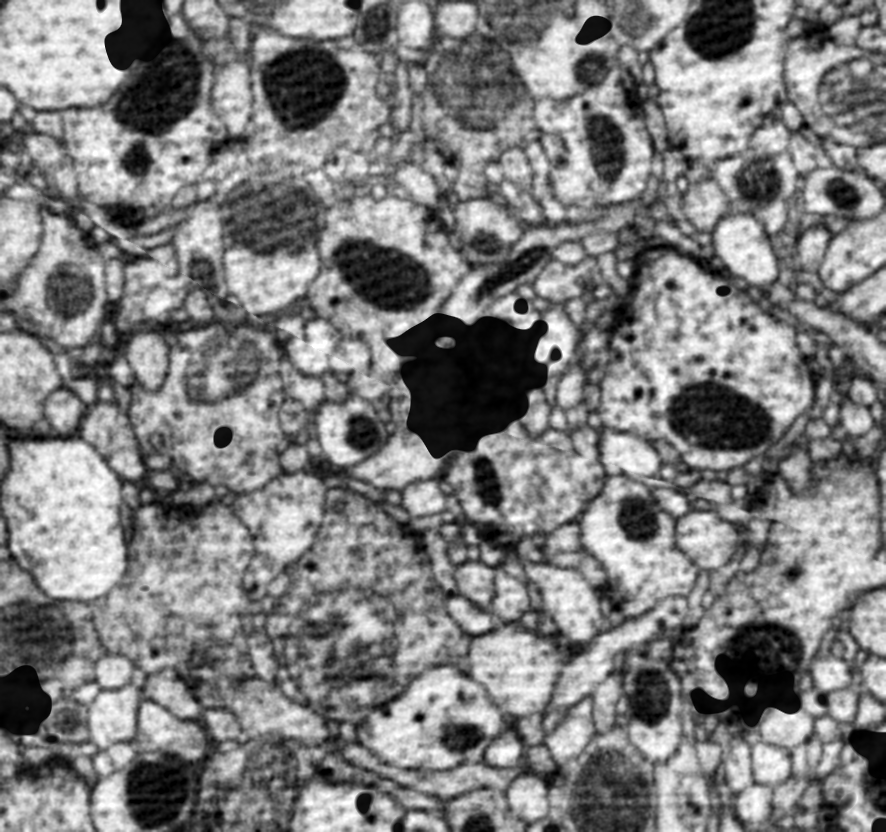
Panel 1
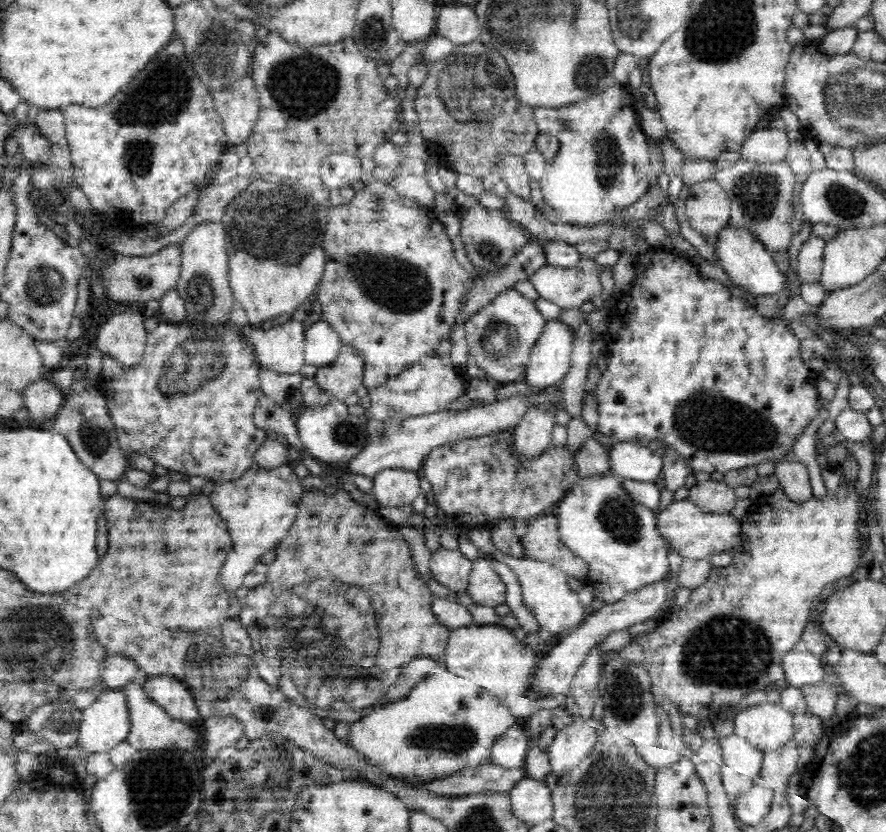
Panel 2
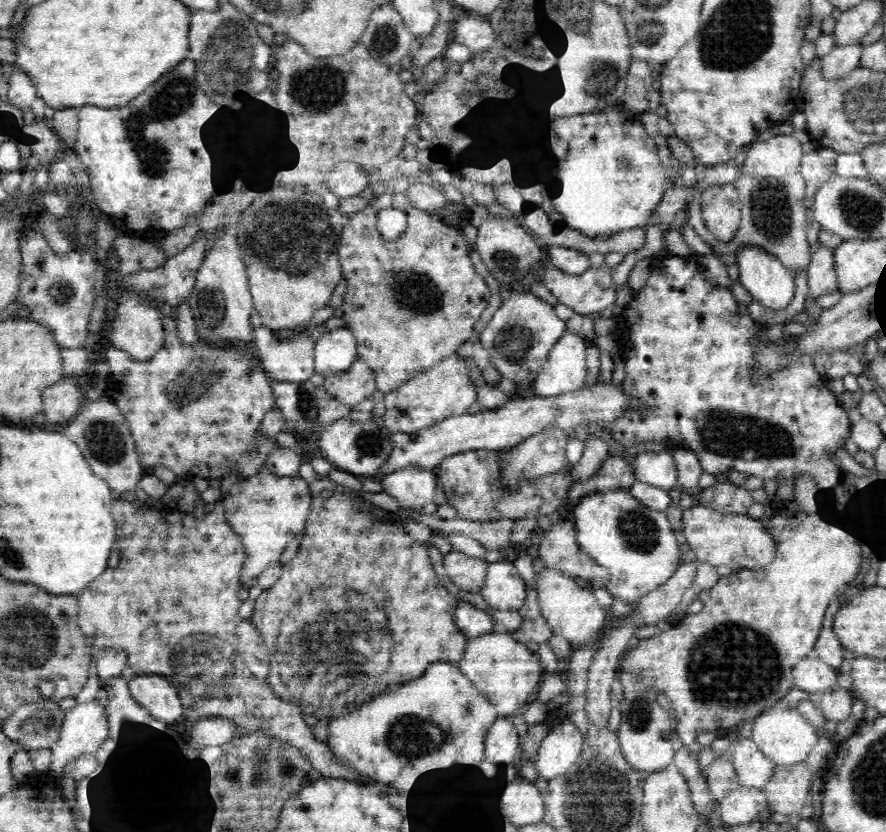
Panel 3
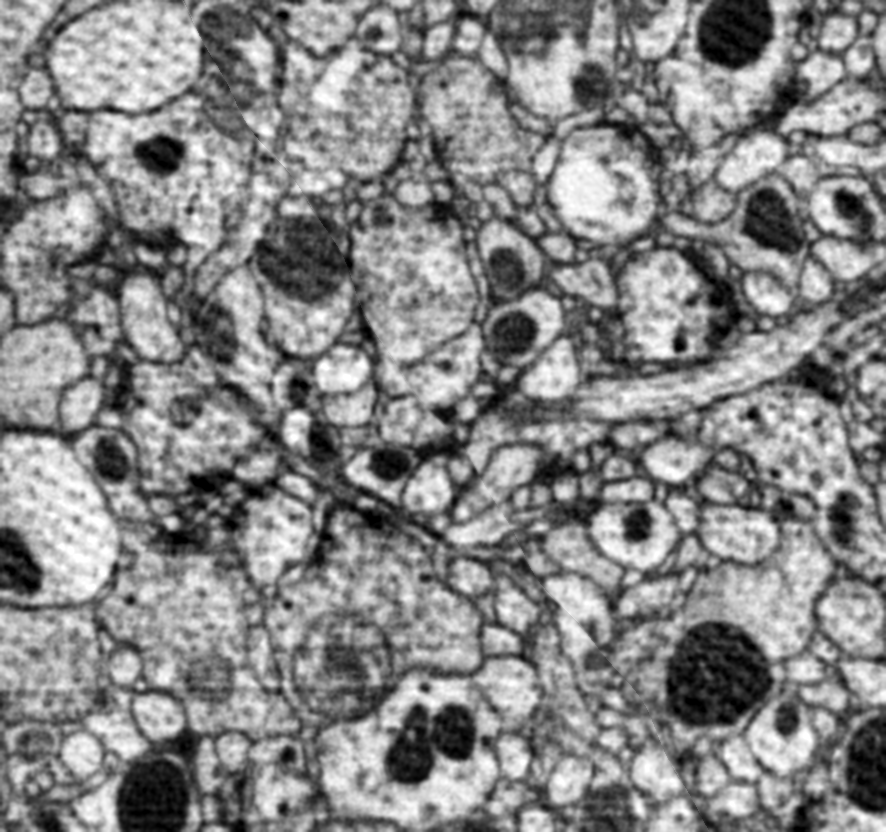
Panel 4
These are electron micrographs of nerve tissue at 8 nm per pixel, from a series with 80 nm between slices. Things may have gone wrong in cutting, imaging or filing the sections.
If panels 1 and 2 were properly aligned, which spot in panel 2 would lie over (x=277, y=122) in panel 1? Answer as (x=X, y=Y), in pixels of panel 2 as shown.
(x=276, y=123)

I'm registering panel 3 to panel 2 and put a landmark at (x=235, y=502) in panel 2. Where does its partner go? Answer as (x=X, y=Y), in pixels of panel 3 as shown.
(x=248, y=506)

